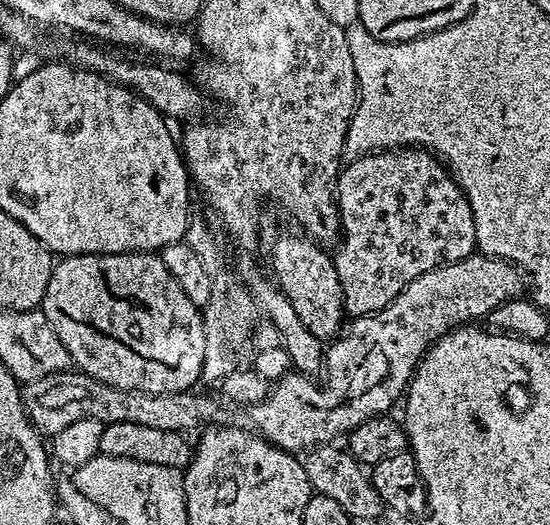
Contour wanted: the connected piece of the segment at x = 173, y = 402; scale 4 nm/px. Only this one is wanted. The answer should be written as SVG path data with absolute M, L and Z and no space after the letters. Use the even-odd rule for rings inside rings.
M80 371L52 373L43 379L28 382L21 390L21 401L29 422L42 435L63 431L75 419L99 419L106 426L113 423L139 423L140 426L159 427L160 430L188 434L188 429L200 430L208 426L209 401L198 391L184 393L144 393L111 387L99 379Z

